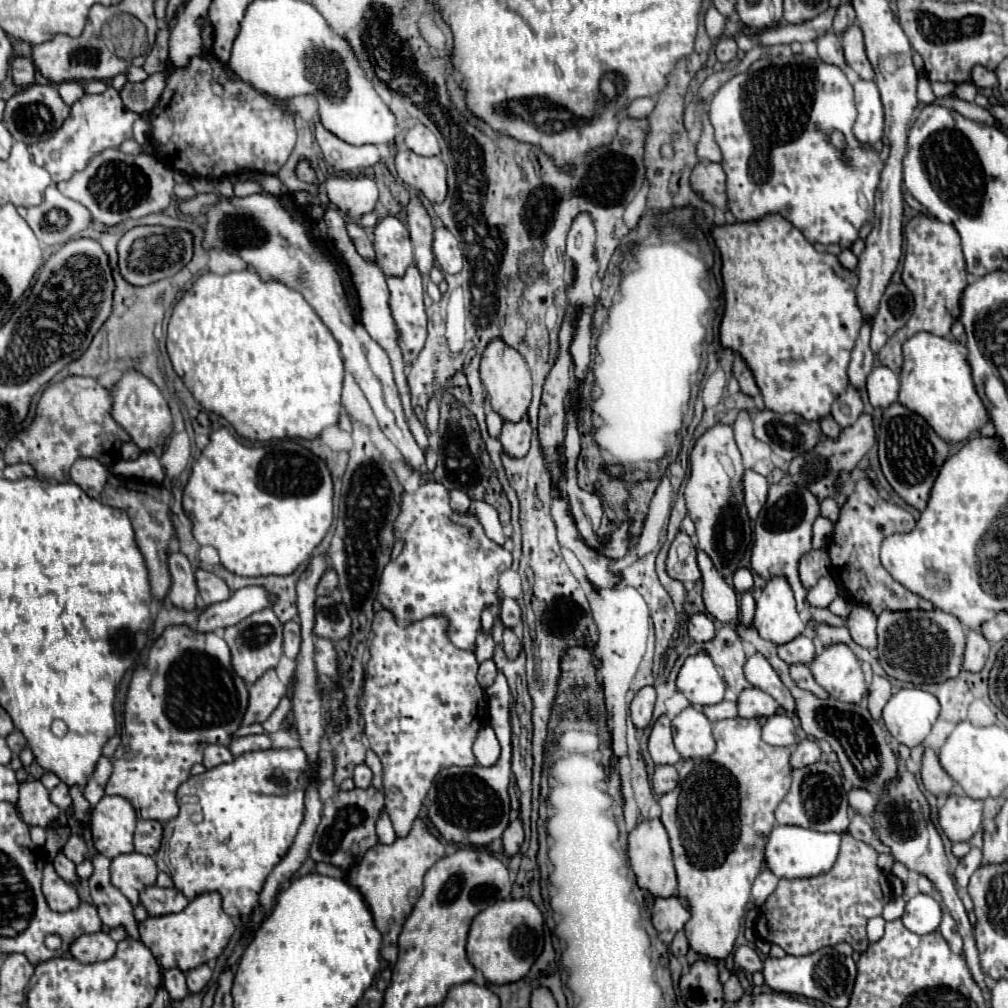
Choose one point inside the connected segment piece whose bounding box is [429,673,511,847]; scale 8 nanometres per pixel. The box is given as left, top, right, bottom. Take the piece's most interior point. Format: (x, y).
(469, 805)

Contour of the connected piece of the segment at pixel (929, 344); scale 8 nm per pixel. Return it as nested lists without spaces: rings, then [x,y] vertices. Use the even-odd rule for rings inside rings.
[[[917,333],[905,341],[903,359],[903,369],[899,373],[899,403],[925,417],[941,439],[947,443],[965,441],[989,421],[989,413],[975,391],[971,365],[967,361],[967,347],[963,343],[953,337]]]

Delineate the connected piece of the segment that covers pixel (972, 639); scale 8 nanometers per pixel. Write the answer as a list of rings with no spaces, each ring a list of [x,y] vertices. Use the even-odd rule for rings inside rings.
[[[967,631],[967,647],[965,647],[965,659],[963,669],[967,671],[981,671],[989,655],[989,641],[985,641],[981,631]]]

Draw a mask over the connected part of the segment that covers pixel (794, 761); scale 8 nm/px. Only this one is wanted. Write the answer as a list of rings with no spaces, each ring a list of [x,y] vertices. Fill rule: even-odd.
[[[803,739],[801,743],[797,743],[797,747],[793,749],[793,755],[791,755],[791,767],[797,769],[797,767],[805,767],[805,765],[813,765],[821,759],[821,749],[815,741],[809,741],[809,739]]]

